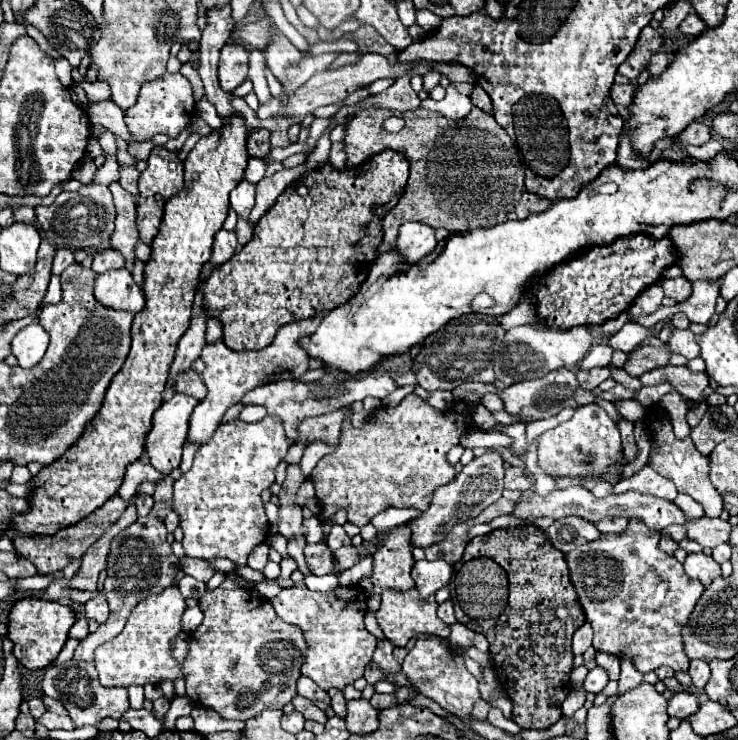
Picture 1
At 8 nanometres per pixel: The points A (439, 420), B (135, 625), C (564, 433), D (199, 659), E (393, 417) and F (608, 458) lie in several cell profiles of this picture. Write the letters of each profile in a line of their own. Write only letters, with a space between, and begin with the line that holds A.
A E
B
C F
D

